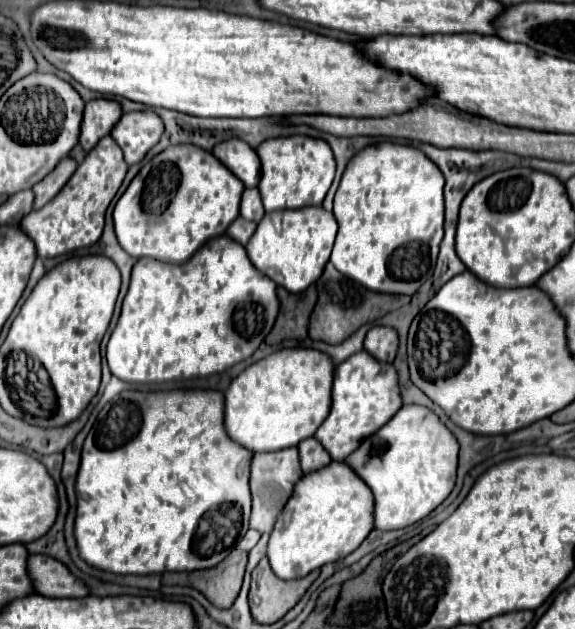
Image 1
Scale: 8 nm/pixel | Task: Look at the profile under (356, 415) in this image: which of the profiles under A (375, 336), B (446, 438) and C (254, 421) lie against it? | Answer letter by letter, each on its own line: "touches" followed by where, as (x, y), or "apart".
A: touches (376, 358)
B: touches (374, 432)
C: touches (330, 400)

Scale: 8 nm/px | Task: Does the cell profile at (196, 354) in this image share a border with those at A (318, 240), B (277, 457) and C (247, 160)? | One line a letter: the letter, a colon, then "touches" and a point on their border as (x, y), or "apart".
A: touches (257, 269)
B: apart
C: apart

